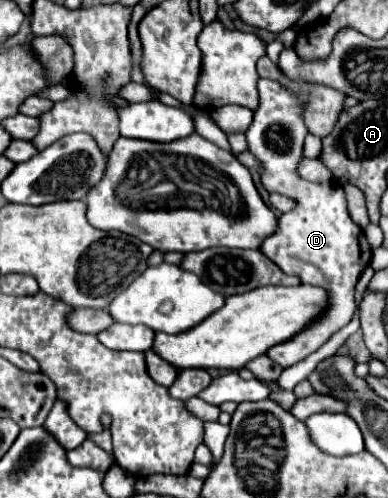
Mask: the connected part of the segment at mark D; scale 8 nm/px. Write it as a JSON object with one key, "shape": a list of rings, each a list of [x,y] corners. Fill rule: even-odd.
{"shape":[[[259,79],[259,95],[261,103],[255,111],[255,121],[245,133],[249,151],[263,167],[263,187],[269,193],[281,193],[295,199],[295,209],[279,217],[277,231],[263,241],[261,251],[275,265],[279,265],[283,273],[295,275],[303,283],[319,285],[329,291],[329,309],[311,327],[295,335],[291,341],[269,349],[271,361],[287,369],[315,353],[335,331],[353,319],[357,309],[355,285],[371,261],[371,247],[363,229],[359,229],[359,225],[355,225],[347,213],[343,187],[337,183],[311,183],[297,173],[297,167],[303,159],[303,141],[309,133],[303,121],[303,101],[297,97],[297,93],[271,79]]]}

